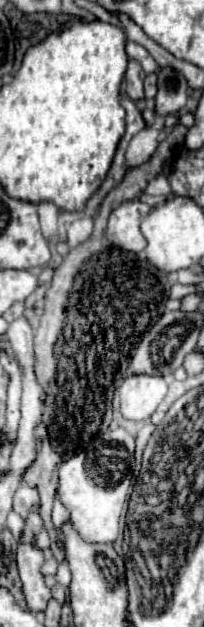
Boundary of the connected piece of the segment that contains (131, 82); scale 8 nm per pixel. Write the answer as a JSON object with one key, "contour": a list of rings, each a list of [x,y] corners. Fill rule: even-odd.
{"contour":[[[128,60],[128,70],[126,70],[126,94],[136,102],[140,98],[144,98],[144,92],[142,92],[142,82],[146,78],[142,66],[136,62],[136,60]]]}

